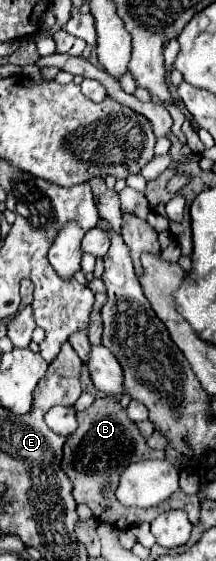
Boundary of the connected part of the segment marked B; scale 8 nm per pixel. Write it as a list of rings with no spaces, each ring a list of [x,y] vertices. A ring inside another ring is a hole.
[[[105,396],[105,398],[97,398],[93,402],[91,408],[77,412],[77,420],[79,420],[79,428],[75,434],[71,434],[65,442],[63,448],[63,470],[69,476],[69,480],[73,482],[73,498],[79,504],[87,504],[93,512],[95,518],[101,518],[101,522],[105,524],[115,524],[115,528],[119,530],[127,530],[133,524],[139,522],[151,522],[161,510],[169,510],[169,508],[181,508],[191,512],[191,520],[197,516],[199,512],[199,496],[191,494],[191,510],[189,506],[181,504],[181,500],[175,500],[175,506],[171,506],[171,500],[165,506],[155,506],[149,510],[143,508],[125,508],[115,500],[115,488],[119,482],[121,472],[139,460],[147,460],[147,458],[165,458],[165,452],[155,452],[147,446],[145,436],[139,432],[137,424],[133,420],[129,420],[127,410],[119,404],[119,400],[115,400],[113,396]],[[103,484],[109,484],[109,488],[103,490]]]

